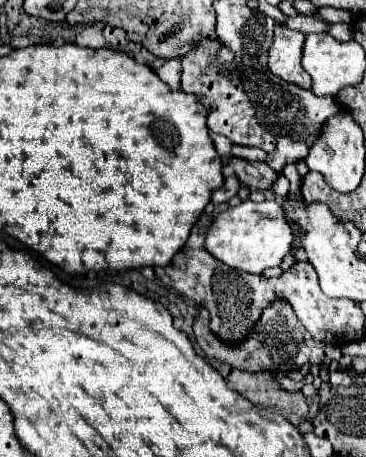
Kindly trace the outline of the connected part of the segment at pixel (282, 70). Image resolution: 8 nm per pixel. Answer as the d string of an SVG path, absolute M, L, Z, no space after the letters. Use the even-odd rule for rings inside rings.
M278 25L274 29L274 43L268 51L268 67L274 75L284 81L296 83L304 89L310 89L310 75L302 67L302 51L304 51L306 33L294 31L286 25Z

